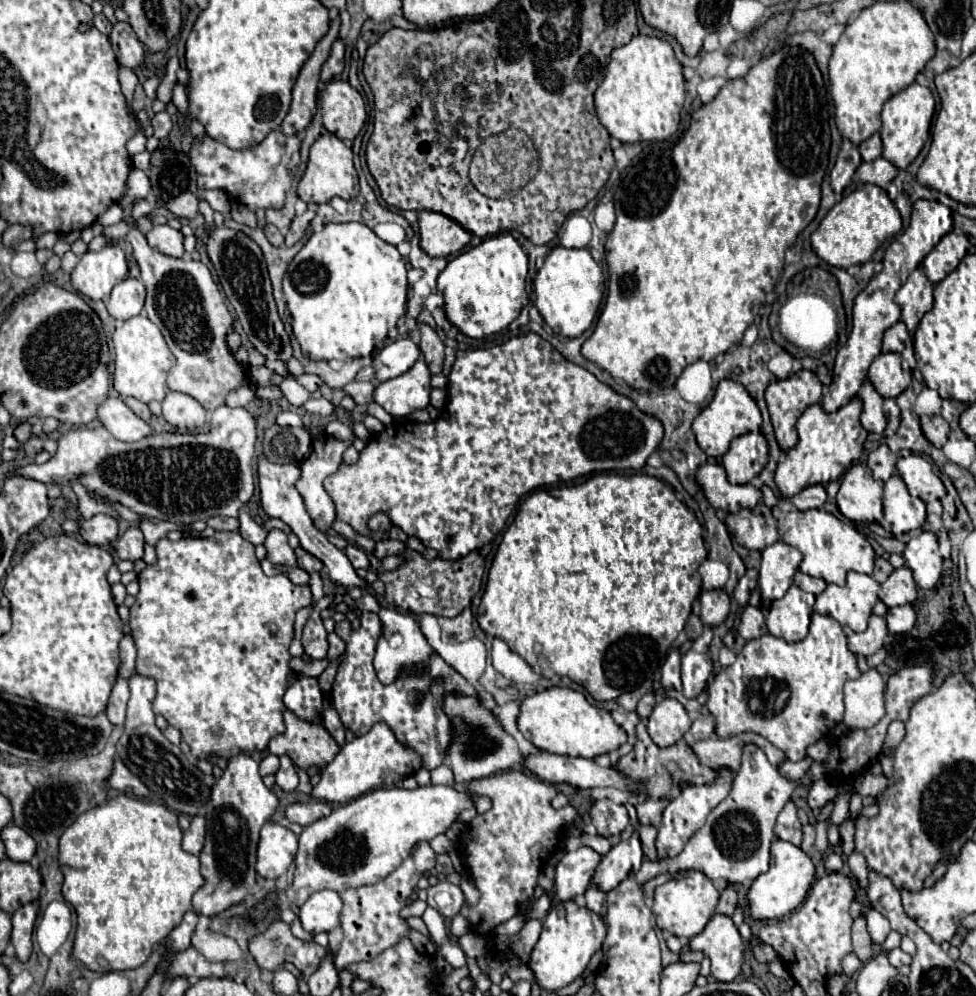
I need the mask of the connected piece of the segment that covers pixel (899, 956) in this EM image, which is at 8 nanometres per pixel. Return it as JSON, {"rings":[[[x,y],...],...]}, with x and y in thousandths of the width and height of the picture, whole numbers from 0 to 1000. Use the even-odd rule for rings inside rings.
{"rings":[[[915,953],[909,957],[909,963],[911,967],[917,971],[917,973],[923,973],[923,969],[933,969],[933,959],[925,957],[923,953]]]}

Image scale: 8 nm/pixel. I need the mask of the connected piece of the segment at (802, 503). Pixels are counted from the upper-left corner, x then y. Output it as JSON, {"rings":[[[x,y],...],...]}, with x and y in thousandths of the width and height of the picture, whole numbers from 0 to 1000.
{"rings":[[[831,487],[810,501],[810,505],[817,511],[841,511],[845,503],[847,503],[847,495],[843,487]]]}

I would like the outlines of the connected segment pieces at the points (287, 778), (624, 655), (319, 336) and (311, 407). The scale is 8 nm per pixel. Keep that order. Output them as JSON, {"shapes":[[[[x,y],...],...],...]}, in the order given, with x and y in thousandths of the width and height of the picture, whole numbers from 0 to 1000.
{"shapes":[[[[288,760],[288,770],[284,774],[284,788],[290,794],[300,794],[304,790],[304,776],[302,776],[302,768],[298,766],[296,760]]],[[[614,475],[595,487],[565,489],[565,491],[548,493],[534,505],[526,525],[515,535],[515,541],[511,545],[511,551],[505,559],[505,567],[499,577],[499,587],[497,587],[493,607],[489,611],[489,626],[499,638],[515,642],[522,648],[522,652],[534,658],[548,676],[550,676],[550,662],[552,662],[556,680],[560,682],[565,682],[567,678],[583,680],[585,684],[597,688],[610,704],[632,702],[634,698],[653,692],[663,680],[667,680],[679,668],[688,646],[698,636],[708,615],[708,607],[718,593],[718,579],[714,571],[724,561],[718,533],[720,531],[714,519],[692,499],[690,491],[677,481],[665,479],[659,475],[653,475],[653,477]]],[[[335,224],[331,232],[321,234],[313,248],[296,264],[290,280],[290,296],[298,314],[298,328],[317,360],[378,360],[392,348],[397,332],[405,328],[407,320],[415,316],[417,306],[417,262],[409,256],[405,246],[388,240],[372,224]]],[[[315,401],[313,405],[310,405],[310,409],[313,409],[313,413],[317,413],[317,415],[327,415],[327,417],[337,417],[337,415],[341,415],[341,407],[335,403],[335,401]]]]}

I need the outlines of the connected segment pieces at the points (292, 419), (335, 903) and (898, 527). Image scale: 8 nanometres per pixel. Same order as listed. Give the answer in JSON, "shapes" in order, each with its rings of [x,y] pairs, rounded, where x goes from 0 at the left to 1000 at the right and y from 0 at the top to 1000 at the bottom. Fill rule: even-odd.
{"shapes":[[[[289,414],[283,419],[283,425],[290,429],[306,429],[310,427],[309,420],[302,414]]],[[[331,893],[321,897],[310,909],[308,909],[308,929],[317,937],[337,937],[347,929],[347,917],[349,917],[349,901],[345,895]]],[[[915,477],[907,485],[905,515],[903,527],[917,539],[942,531],[948,525],[948,505],[942,499],[931,497],[929,487],[921,477]]]]}

